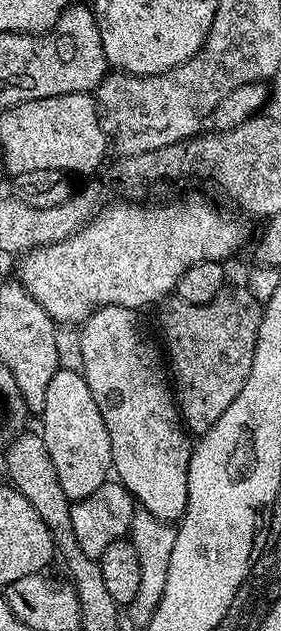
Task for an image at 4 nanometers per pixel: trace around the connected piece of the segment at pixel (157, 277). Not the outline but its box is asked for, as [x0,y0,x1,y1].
[18,200,248,324]

